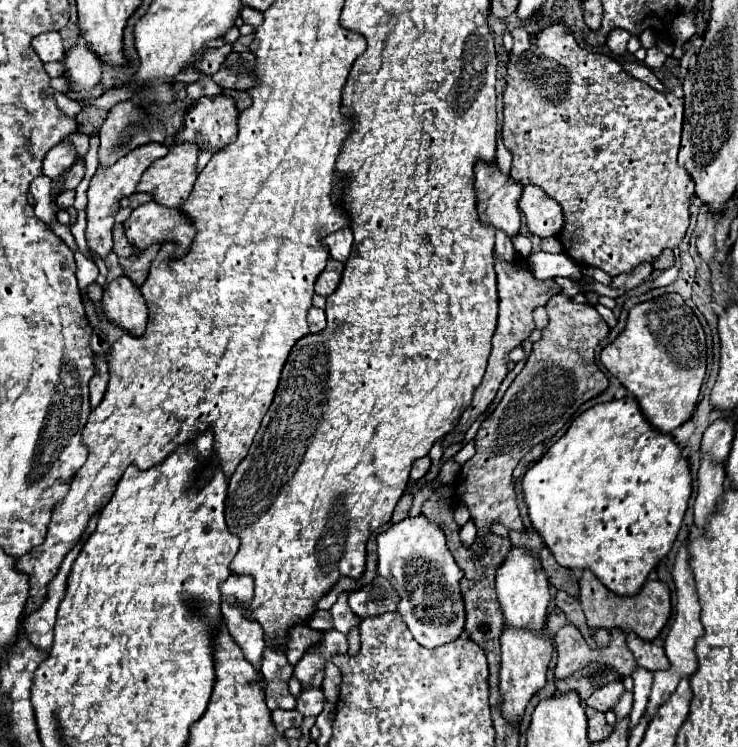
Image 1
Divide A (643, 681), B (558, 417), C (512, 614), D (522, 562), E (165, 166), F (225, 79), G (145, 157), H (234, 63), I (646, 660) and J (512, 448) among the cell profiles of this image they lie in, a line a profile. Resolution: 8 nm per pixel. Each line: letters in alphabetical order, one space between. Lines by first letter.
A
B J
C D
E
F H
G
I

